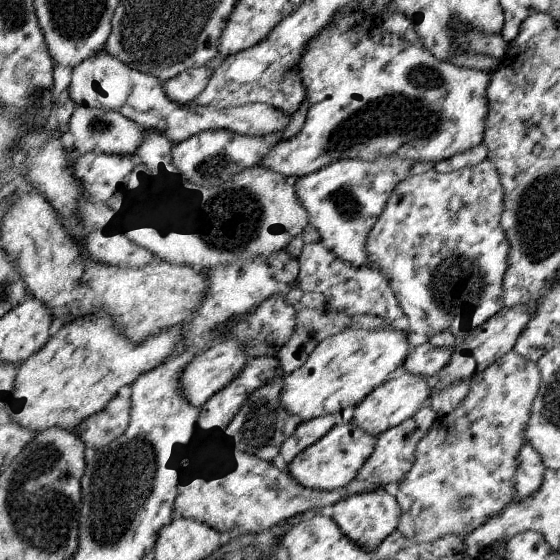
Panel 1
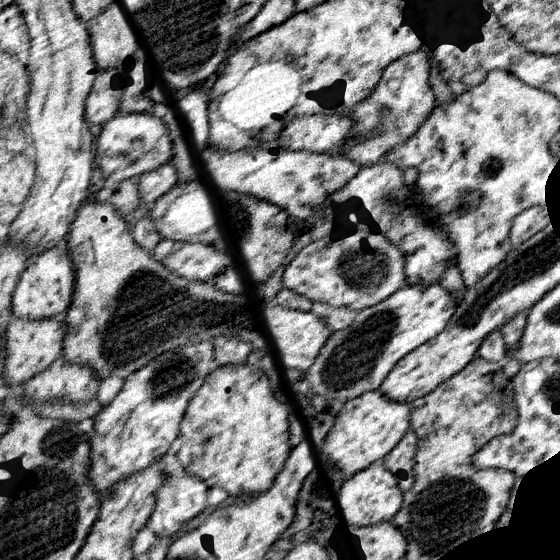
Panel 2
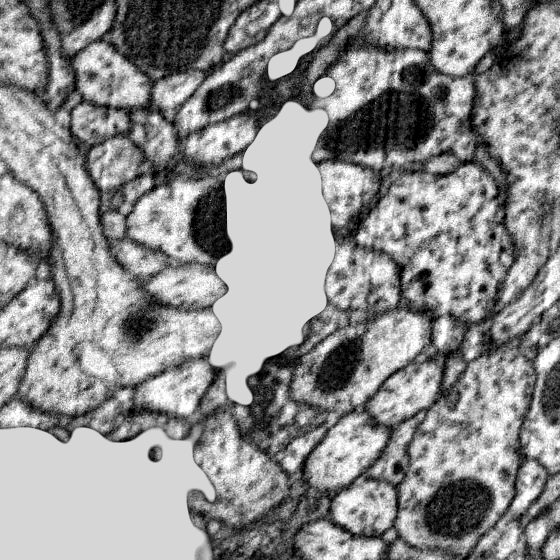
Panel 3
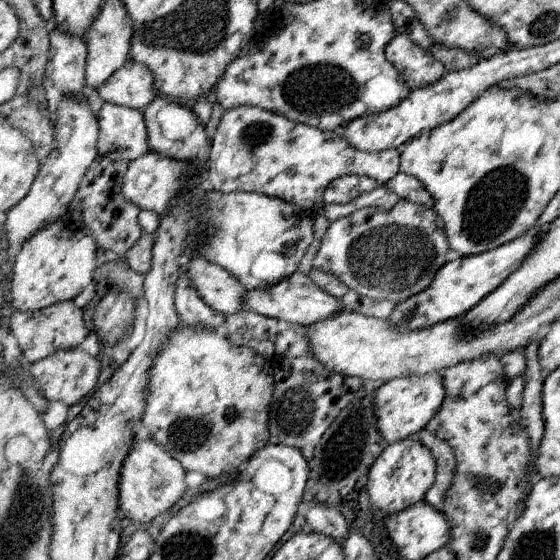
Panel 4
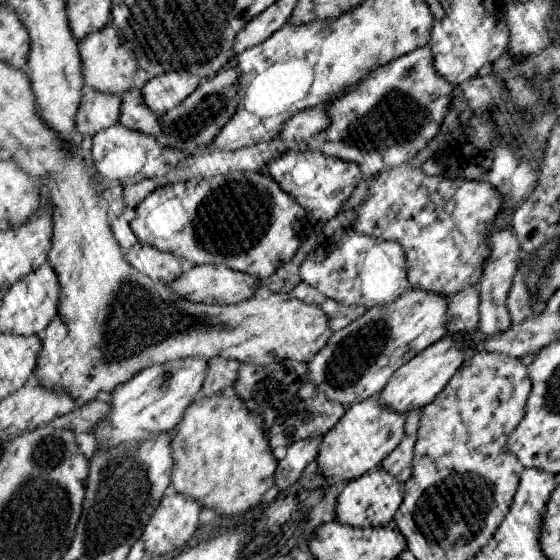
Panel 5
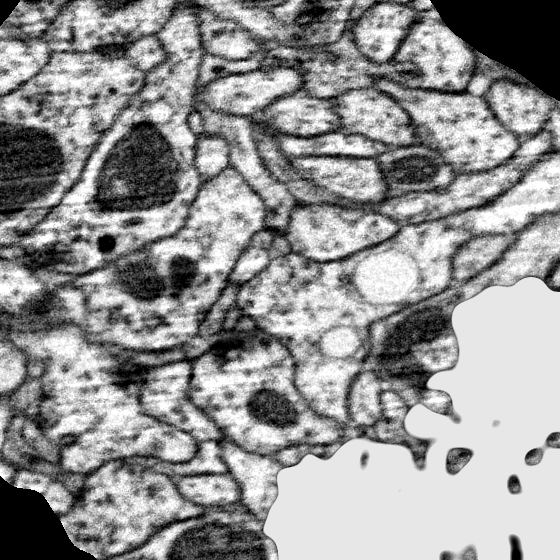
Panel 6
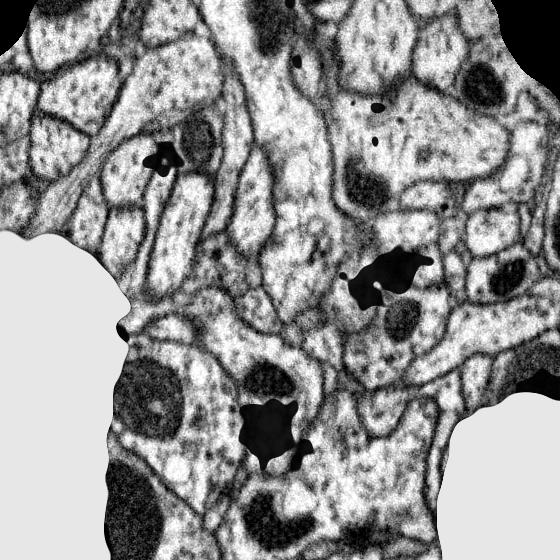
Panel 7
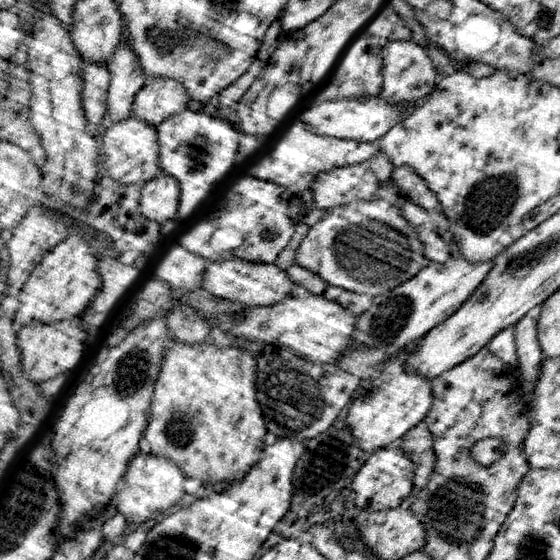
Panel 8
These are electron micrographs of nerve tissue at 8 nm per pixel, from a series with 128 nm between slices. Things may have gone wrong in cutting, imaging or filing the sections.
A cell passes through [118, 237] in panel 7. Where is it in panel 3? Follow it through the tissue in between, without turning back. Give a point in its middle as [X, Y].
[415, 389]

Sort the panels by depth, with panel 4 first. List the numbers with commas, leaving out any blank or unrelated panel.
4, 8, 2, 5, 3, 1, 7, 6

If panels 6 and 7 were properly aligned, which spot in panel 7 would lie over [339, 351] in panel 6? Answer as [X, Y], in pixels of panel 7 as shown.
[361, 236]

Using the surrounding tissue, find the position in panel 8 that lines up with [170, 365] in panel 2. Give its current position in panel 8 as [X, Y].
[138, 360]

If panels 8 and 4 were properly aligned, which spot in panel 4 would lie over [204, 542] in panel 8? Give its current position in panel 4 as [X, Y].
[212, 548]

